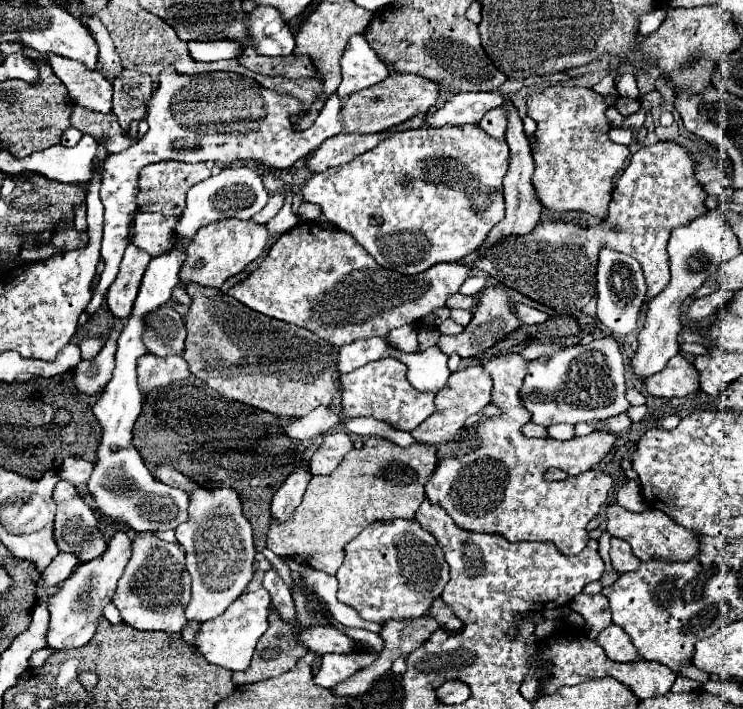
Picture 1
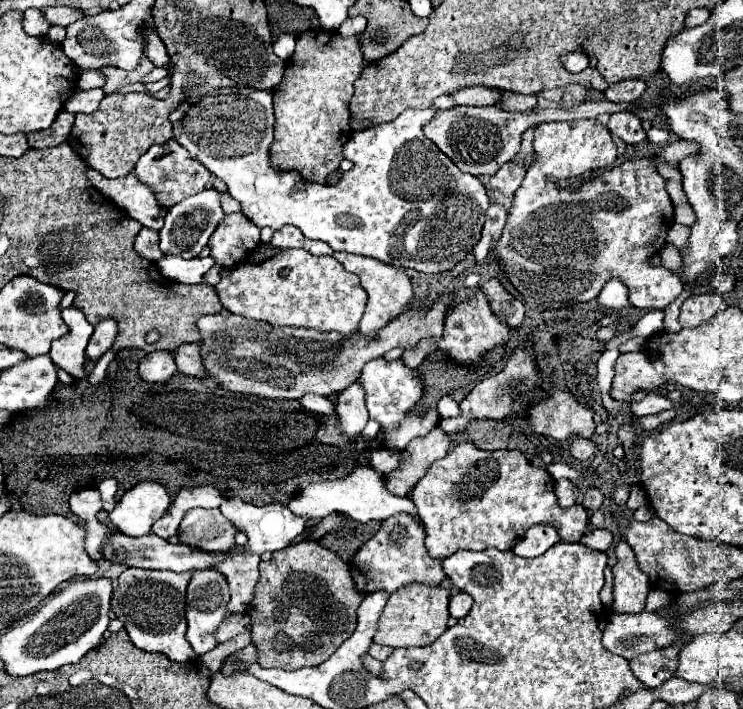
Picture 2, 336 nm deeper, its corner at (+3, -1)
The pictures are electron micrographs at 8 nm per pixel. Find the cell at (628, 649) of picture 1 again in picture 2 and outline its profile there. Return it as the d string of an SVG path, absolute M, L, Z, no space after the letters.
M676 646L652 650L648 654L642 654L640 658L630 660L630 668L632 668L634 676L646 688L658 688L674 676L674 672L678 668L678 654L680 654L680 650Z

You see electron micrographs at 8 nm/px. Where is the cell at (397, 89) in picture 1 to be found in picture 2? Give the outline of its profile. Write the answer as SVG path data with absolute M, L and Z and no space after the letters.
M472 86L472 88L462 88L454 94L456 104L468 104L468 106L488 106L488 104L500 104L502 90L498 88L486 88L486 86Z

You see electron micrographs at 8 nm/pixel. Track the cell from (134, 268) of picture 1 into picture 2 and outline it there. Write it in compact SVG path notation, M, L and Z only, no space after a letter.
M112 318L102 320L96 326L96 330L94 330L94 334L92 334L92 338L90 338L88 346L86 346L86 352L84 352L86 360L88 362L98 362L102 358L102 354L106 354L110 350L116 334L118 334L116 320L112 320Z

